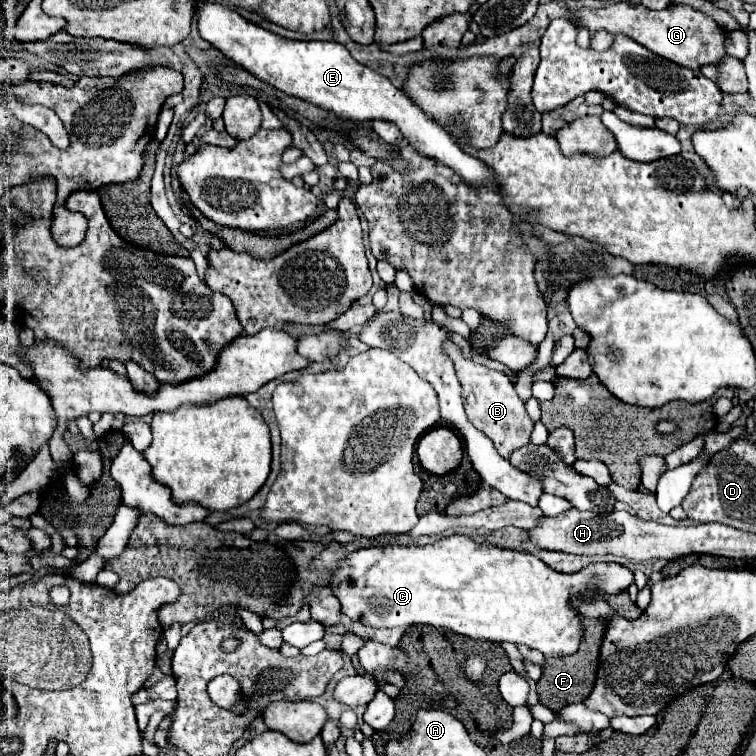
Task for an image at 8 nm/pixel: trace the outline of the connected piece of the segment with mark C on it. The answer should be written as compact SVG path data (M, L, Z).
M455 534L429 546L385 544L361 548L341 560L333 578L333 592L341 602L343 614L365 626L395 628L429 624L475 640L525 644L539 650L547 658L559 658L577 652L583 634L579 614L569 608L569 594L573 598L577 592L575 588L583 588L583 594L615 594L627 590L631 582L633 572L619 564L591 564L581 572L561 574L531 554L503 550L491 544L477 544L469 536Z

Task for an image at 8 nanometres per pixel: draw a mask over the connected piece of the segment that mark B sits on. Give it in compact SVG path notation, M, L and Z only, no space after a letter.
M447 340L443 344L445 354L453 360L455 370L457 370L457 378L463 386L463 400L465 400L465 412L469 422L481 430L487 438L491 438L491 442L495 444L497 452L507 458L515 448L521 448L523 444L529 442L529 436L533 432L533 420L529 418L521 398L517 396L511 380L501 372L501 370L493 370L487 368L483 364L473 362L471 358L465 358L463 352L459 350L459 346L451 340Z

